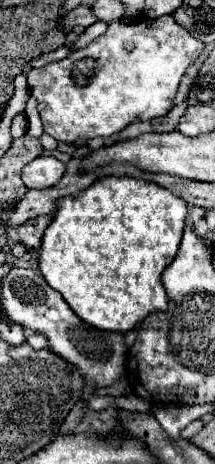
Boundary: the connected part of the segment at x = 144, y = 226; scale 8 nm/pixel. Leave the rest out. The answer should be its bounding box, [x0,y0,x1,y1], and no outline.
[39,176,187,330]

